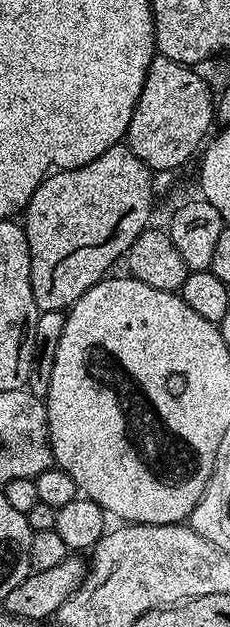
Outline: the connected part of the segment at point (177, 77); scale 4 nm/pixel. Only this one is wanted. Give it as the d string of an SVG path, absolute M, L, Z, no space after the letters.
M157 55L151 60L147 78L141 87L133 119L127 128L125 143L148 169L175 171L178 170L178 165L185 164L194 155L195 148L197 153L205 138L212 132L211 125L213 126L214 121L213 93L211 97L211 89L203 82L199 71Z

